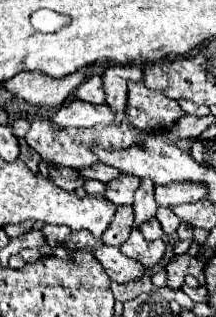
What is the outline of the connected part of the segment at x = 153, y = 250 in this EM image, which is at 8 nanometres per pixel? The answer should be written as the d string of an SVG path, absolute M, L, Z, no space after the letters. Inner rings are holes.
M133 231L129 241L125 241L125 245L121 245L121 251L127 257L133 257L133 259L141 261L145 267L153 267L153 265L161 263L163 255L167 251L167 245L161 239L145 241L139 231Z

